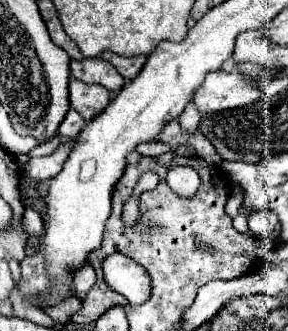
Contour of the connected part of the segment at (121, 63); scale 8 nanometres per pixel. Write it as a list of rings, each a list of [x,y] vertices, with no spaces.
[[[104,51],[104,53],[100,55],[100,59],[112,63],[112,65],[116,67],[116,71],[118,71],[126,81],[130,81],[130,79],[134,79],[134,77],[138,75],[138,71],[142,69],[142,65],[146,63],[147,56],[134,55],[134,57],[120,57],[120,55],[116,55],[116,53]]]

